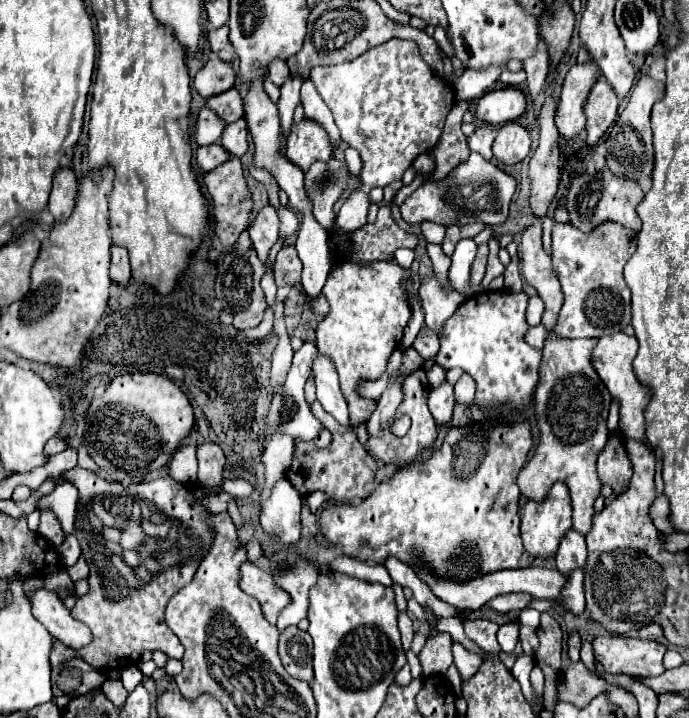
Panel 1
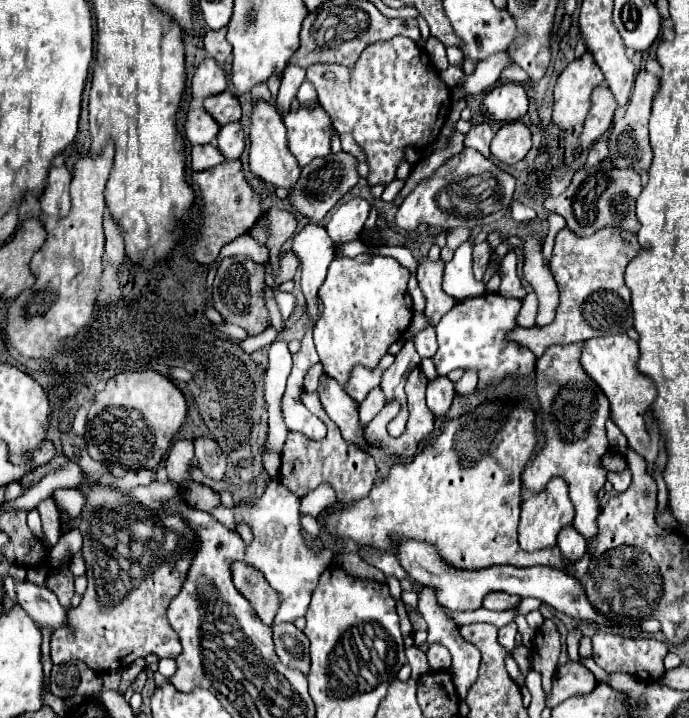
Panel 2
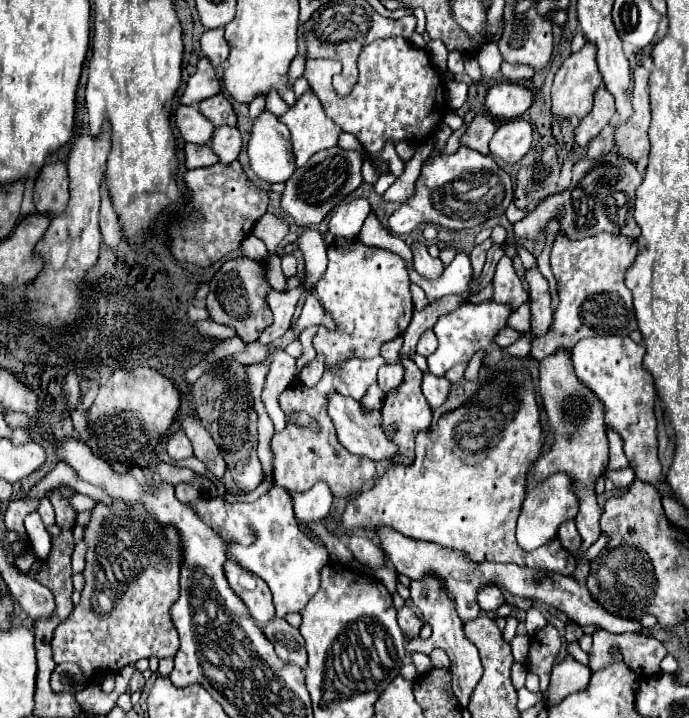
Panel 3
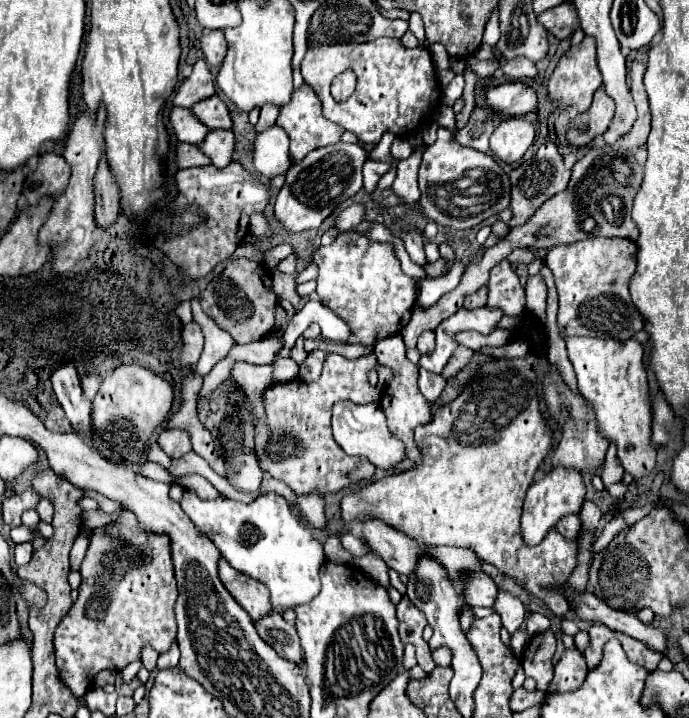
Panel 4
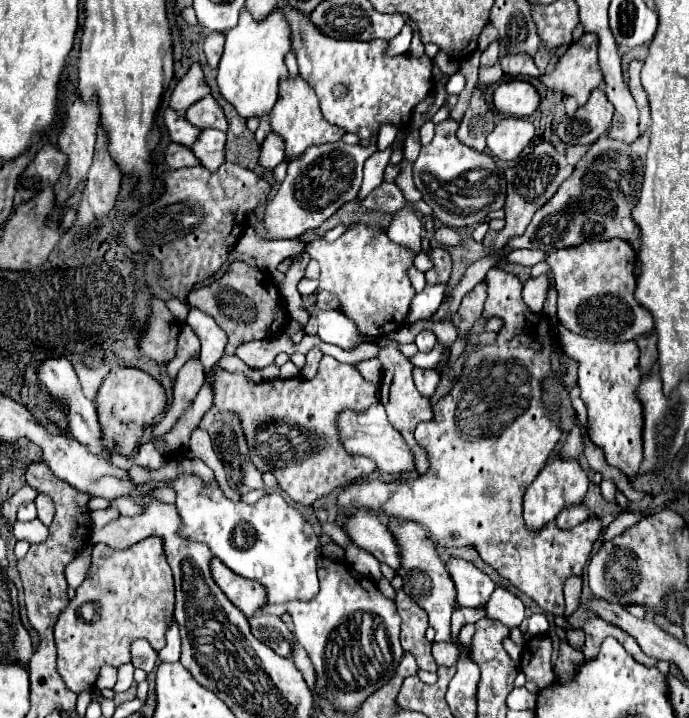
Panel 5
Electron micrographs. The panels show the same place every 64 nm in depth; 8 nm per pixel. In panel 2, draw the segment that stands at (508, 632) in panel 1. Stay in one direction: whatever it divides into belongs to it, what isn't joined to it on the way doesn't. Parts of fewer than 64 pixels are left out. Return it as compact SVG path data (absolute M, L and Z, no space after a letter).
M510 622L510 624L506 624L504 628L500 628L498 642L500 642L506 650L514 650L514 644L516 644L516 634L518 634L516 624L514 624L514 622Z

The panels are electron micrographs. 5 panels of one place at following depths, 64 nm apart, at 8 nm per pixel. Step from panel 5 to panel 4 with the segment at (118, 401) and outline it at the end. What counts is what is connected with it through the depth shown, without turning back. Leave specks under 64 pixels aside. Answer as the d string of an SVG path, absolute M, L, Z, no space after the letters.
M118 366L100 386L94 402L92 402L92 416L94 416L94 436L92 446L108 460L116 464L134 466L136 458L144 458L146 444L152 438L152 430L164 426L172 408L172 386L156 376L152 370L142 366Z

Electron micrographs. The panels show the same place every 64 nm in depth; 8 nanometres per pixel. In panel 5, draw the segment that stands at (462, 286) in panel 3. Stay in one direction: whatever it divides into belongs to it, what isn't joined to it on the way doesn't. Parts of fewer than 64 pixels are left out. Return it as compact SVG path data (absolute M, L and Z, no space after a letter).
M428 284L420 294L416 294L412 298L410 312L408 312L405 323L409 325L418 322L418 320L430 320L430 314L436 312L436 308L442 302L444 288L446 288L444 284L438 284L438 286Z

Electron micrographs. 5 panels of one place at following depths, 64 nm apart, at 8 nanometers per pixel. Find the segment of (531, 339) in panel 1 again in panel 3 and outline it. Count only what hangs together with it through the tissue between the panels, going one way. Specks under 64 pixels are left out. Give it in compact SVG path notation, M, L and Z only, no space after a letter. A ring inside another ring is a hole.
M608 232L584 240L558 236L550 252L550 266L558 282L560 306L552 322L554 328L532 340L530 356L544 360L556 348L572 348L578 340L588 336L628 336L634 332L638 324L632 308L632 294L624 284L624 276L636 254L636 240L628 236L614 236ZM502 328L502 330L496 334L496 344L500 344L500 346L510 346L510 344L516 342L520 336L522 336L522 334L516 332L516 330L512 330L512 328Z

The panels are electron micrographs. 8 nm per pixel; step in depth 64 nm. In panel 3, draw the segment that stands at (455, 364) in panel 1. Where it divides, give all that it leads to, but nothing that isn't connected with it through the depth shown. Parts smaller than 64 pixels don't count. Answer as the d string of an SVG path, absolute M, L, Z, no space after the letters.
M488 300L484 304L478 304L478 306L474 306L470 302L464 302L464 306L460 306L456 312L450 312L450 314L442 316L434 326L434 334L438 338L438 348L432 356L426 358L430 374L444 376L446 370L450 370L456 362L470 362L474 352L480 350L480 348L488 352L486 358L484 358L488 368L492 368L496 358L510 358L510 356L500 352L502 350L500 346L494 344L496 332L500 332L506 326L506 320L508 320L510 314L512 314L512 308L508 308L506 304L496 304L496 302Z

